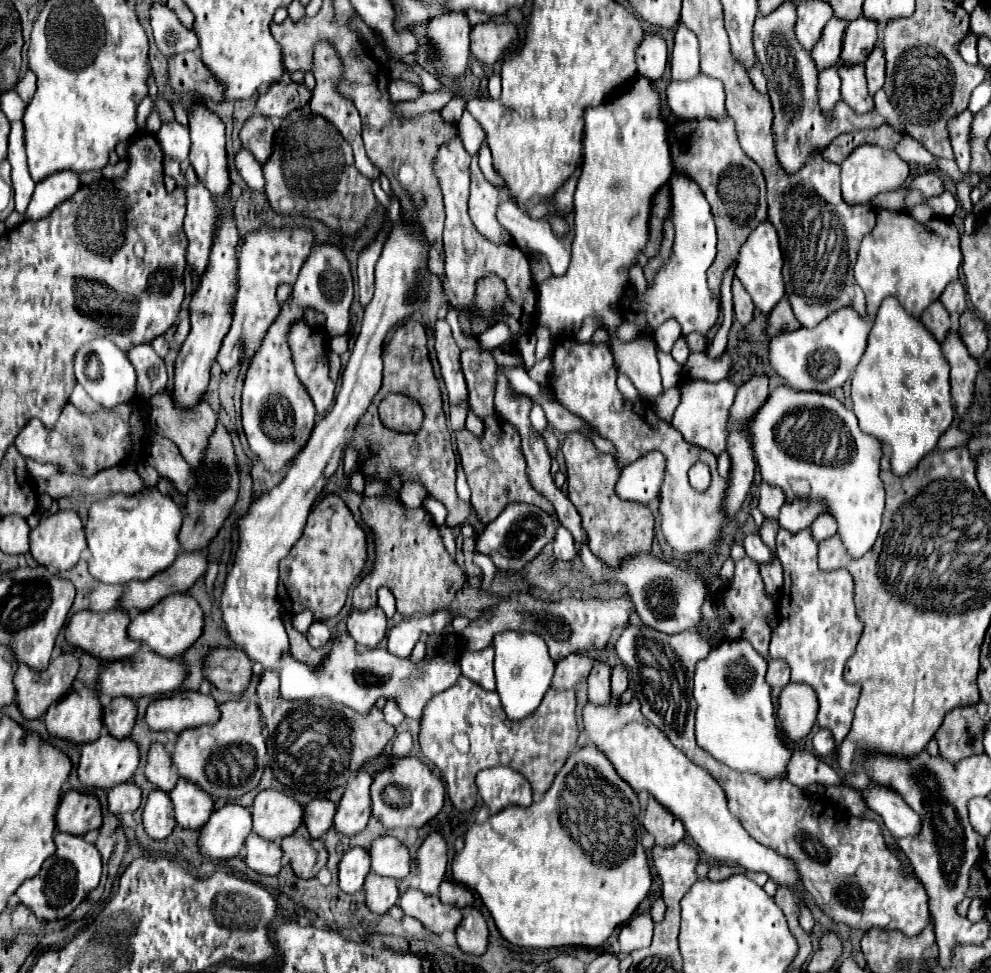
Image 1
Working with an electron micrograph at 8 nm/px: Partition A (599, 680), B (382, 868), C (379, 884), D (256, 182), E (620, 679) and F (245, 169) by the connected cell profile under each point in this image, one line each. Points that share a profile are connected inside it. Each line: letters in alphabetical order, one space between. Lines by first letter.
A
B
C
D F
E

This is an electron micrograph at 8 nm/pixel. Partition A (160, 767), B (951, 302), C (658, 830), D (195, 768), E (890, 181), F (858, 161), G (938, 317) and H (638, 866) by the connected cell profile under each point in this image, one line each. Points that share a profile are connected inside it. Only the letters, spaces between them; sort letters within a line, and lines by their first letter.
A
B
C
D
E F
G
H

